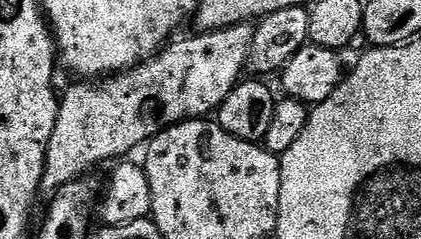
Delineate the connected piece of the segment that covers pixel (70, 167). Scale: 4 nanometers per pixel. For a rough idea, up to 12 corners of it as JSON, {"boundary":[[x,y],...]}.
{"boundary":[[255,26],[174,39],[61,94],[41,196],[209,118]]}

